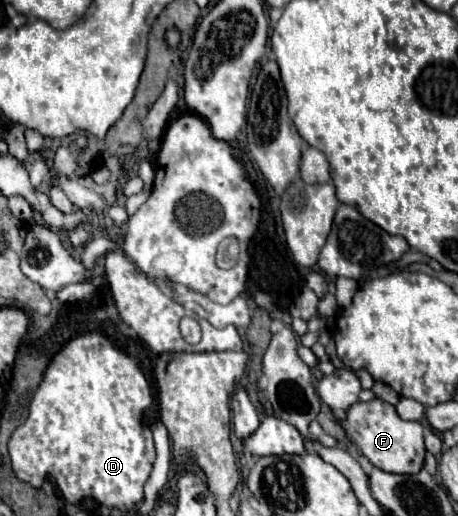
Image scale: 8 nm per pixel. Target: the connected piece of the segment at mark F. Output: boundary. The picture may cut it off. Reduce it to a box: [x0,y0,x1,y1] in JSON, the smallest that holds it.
[347,399,425,475]

